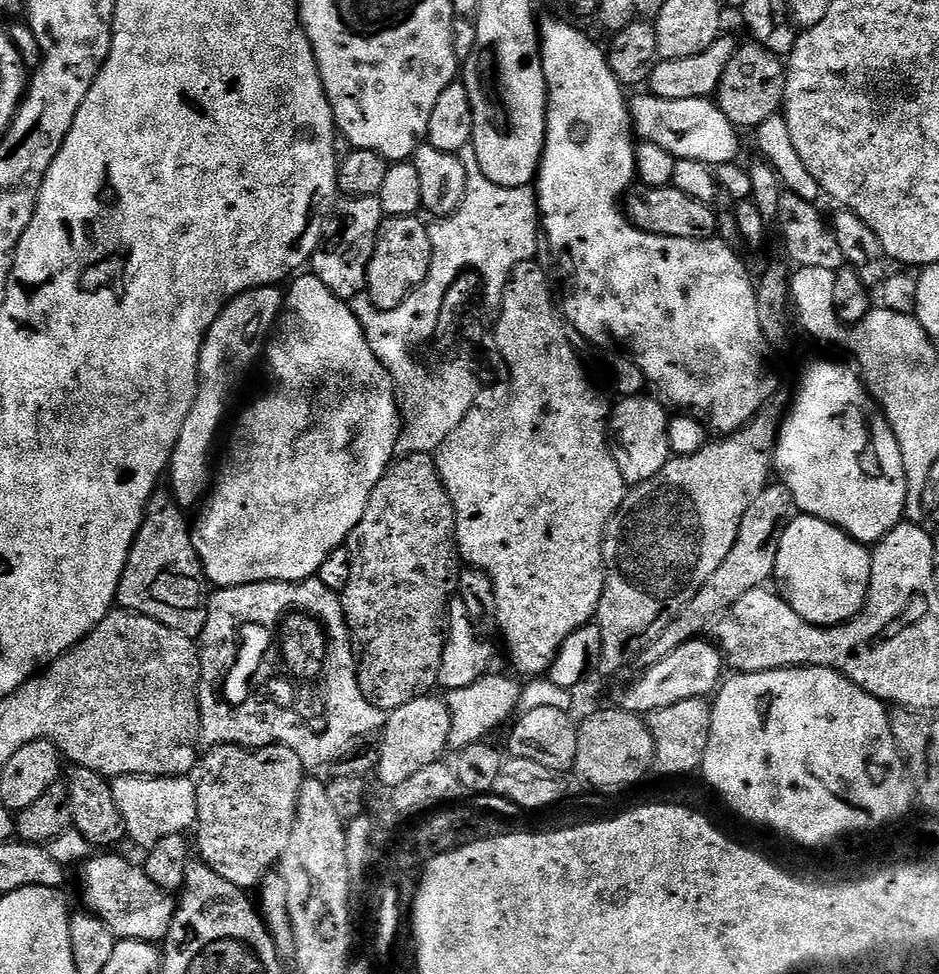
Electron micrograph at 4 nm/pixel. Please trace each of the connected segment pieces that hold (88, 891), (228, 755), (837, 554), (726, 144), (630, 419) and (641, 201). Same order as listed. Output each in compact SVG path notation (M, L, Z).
M96 854L91 860L85 860L80 872L80 888L84 891L84 904L91 915L99 918L104 925L116 935L117 941L146 940L149 942L163 942L170 930L170 922L174 922L177 901L173 893L163 892L145 874L139 863L131 864L124 856L116 854Z
M217 743L198 760L196 780L196 827L195 851L199 859L214 870L226 882L245 890L259 889L269 872L279 865L286 846L290 846L290 834L294 830L294 818L298 806L298 790L306 779L306 769L290 750L281 744L269 748L241 748L239 743Z
M803 514L788 521L778 546L775 579L785 584L784 599L806 622L831 626L854 619L868 598L871 573L871 551L841 528Z
M651 94L631 97L630 111L635 135L641 141L657 144L675 156L677 160L697 160L709 166L731 164L740 152L740 136L736 125L722 114L722 110L712 98L658 98Z
M648 394L625 396L615 401L616 408L614 404L608 417L612 457L618 462L625 485L641 484L654 478L654 474L658 474L658 470L662 470L674 455L668 437L670 412L659 399L656 400L651 400Z
M639 182L633 183L622 201L622 211L635 228L650 234L691 240L711 240L716 236L715 207L690 198L690 194L682 194L682 190L678 190L672 184L650 186Z

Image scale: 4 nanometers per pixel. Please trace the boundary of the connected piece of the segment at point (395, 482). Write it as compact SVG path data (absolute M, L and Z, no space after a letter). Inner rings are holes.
M410 452L388 465L388 471L374 486L370 498L366 502L366 510L358 522L356 529L348 535L346 547L350 550L350 582L342 593L345 620L348 630L352 633L355 650L359 659L359 679L362 694L376 707L392 712L398 706L406 706L406 702L416 700L420 696L429 695L437 687L444 653L444 641L448 626L448 604L457 595L456 583L460 581L462 561L460 547L456 545L456 511L450 502L450 494L444 488L440 471L436 468L435 459L427 452Z

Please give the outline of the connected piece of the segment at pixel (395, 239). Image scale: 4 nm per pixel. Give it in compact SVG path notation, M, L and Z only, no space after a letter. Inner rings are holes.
M419 215L387 217L376 235L374 258L370 258L368 267L366 296L377 308L394 310L423 282L430 270L430 234L428 224L420 219Z

